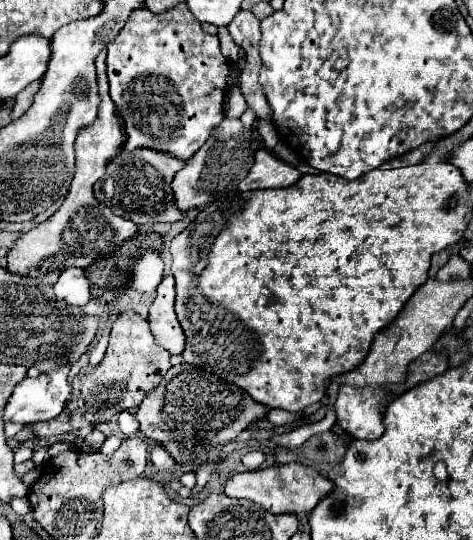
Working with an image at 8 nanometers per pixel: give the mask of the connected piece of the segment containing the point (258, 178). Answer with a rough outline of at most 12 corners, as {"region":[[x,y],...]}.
{"region":[[259,149],[239,191],[283,189],[301,173]]}

